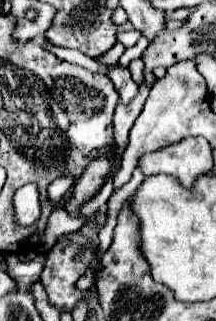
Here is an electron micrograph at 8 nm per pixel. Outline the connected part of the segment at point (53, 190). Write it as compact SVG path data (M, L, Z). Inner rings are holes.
M62 175L62 177L54 179L48 187L48 197L52 199L52 203L58 203L72 185L74 185L74 177L70 177L70 175Z

